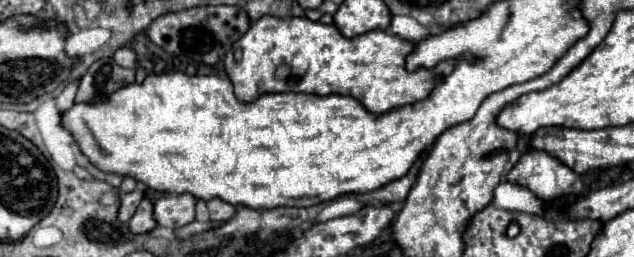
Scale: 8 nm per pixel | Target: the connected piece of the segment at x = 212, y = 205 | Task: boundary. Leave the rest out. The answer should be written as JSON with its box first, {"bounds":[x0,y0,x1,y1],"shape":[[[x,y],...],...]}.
{"bounds":[207,199,235,221],"shape":[[[221,199],[207,201],[207,209],[209,209],[211,221],[229,221],[235,215],[235,207],[231,203],[221,201]]]}

